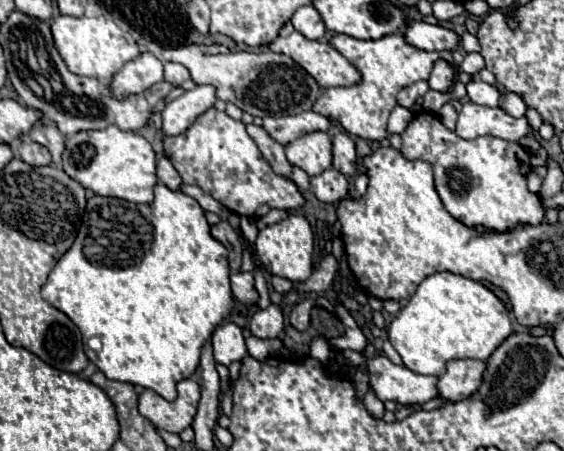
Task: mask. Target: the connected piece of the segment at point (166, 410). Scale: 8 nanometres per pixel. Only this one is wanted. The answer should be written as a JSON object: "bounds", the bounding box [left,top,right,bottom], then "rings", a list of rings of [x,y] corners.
{"bounds":[140,379,200,433],"rings":[[[184,379],[178,383],[178,399],[166,401],[158,393],[146,389],[140,395],[140,413],[152,421],[156,429],[164,429],[170,433],[182,433],[192,425],[192,419],[198,411],[200,387],[192,379]]]}

